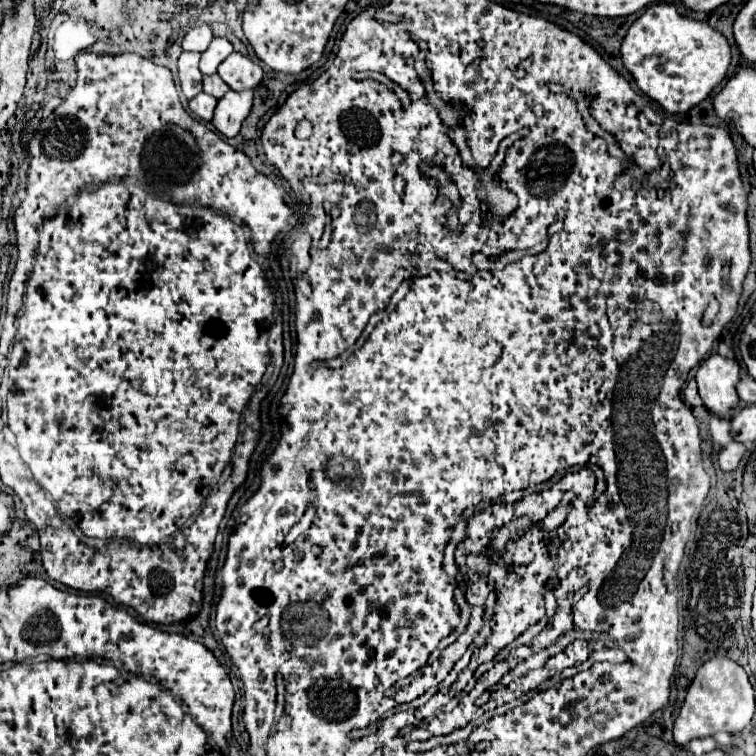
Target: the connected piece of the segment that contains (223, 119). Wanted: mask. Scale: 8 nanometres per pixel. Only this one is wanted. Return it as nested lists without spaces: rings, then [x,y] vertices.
[[[228,91],[214,109],[212,125],[226,137],[236,137],[242,121],[250,113],[252,91]]]

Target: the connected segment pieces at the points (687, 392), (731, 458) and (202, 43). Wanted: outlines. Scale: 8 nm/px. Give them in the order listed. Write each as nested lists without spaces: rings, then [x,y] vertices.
[[[690,379],[688,385],[686,385],[686,389],[684,389],[684,401],[686,401],[688,405],[692,405],[692,407],[702,405],[702,399],[700,399],[700,395],[698,395],[698,387],[696,387],[696,381],[694,381],[694,379]]]
[[[738,441],[730,443],[728,447],[724,447],[720,451],[720,455],[718,455],[718,463],[720,463],[722,471],[734,471],[740,465],[744,453],[746,453],[746,447],[742,443],[738,443]]]
[[[210,25],[194,27],[194,29],[190,29],[190,31],[186,33],[186,37],[184,37],[184,41],[182,41],[182,49],[184,49],[184,51],[198,51],[198,53],[202,53],[202,51],[208,49],[212,37],[214,37],[214,35],[212,35]]]

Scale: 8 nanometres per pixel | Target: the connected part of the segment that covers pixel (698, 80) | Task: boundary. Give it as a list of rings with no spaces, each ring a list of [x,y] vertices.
[[[674,3],[648,7],[628,29],[620,51],[622,63],[636,79],[636,85],[668,113],[686,113],[706,99],[726,77],[732,61],[728,39],[706,21],[680,15]]]

